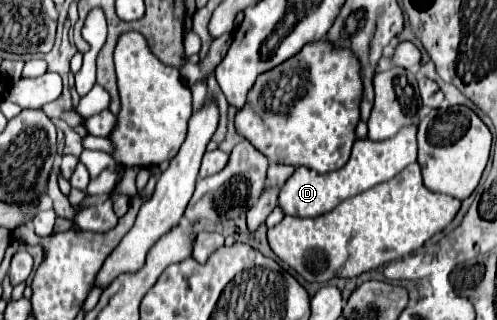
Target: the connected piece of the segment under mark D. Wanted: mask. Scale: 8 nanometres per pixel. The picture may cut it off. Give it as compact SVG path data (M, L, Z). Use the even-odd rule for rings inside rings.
M406 126L406 128L400 128L400 132L394 134L390 140L382 140L382 142L374 142L370 138L364 138L364 140L356 138L348 164L344 164L344 168L334 172L318 174L314 170L308 170L306 166L298 166L294 174L280 188L278 204L282 206L284 214L302 216L302 218L320 216L324 212L334 210L342 200L394 178L408 164L416 162L416 154L418 154L416 132L418 132L416 126Z

